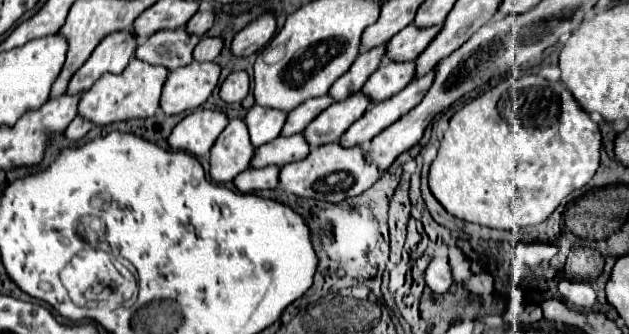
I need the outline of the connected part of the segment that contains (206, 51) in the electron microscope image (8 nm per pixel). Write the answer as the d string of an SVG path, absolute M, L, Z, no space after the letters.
M200 38L200 42L194 48L194 60L196 62L208 62L214 60L222 50L220 38Z

